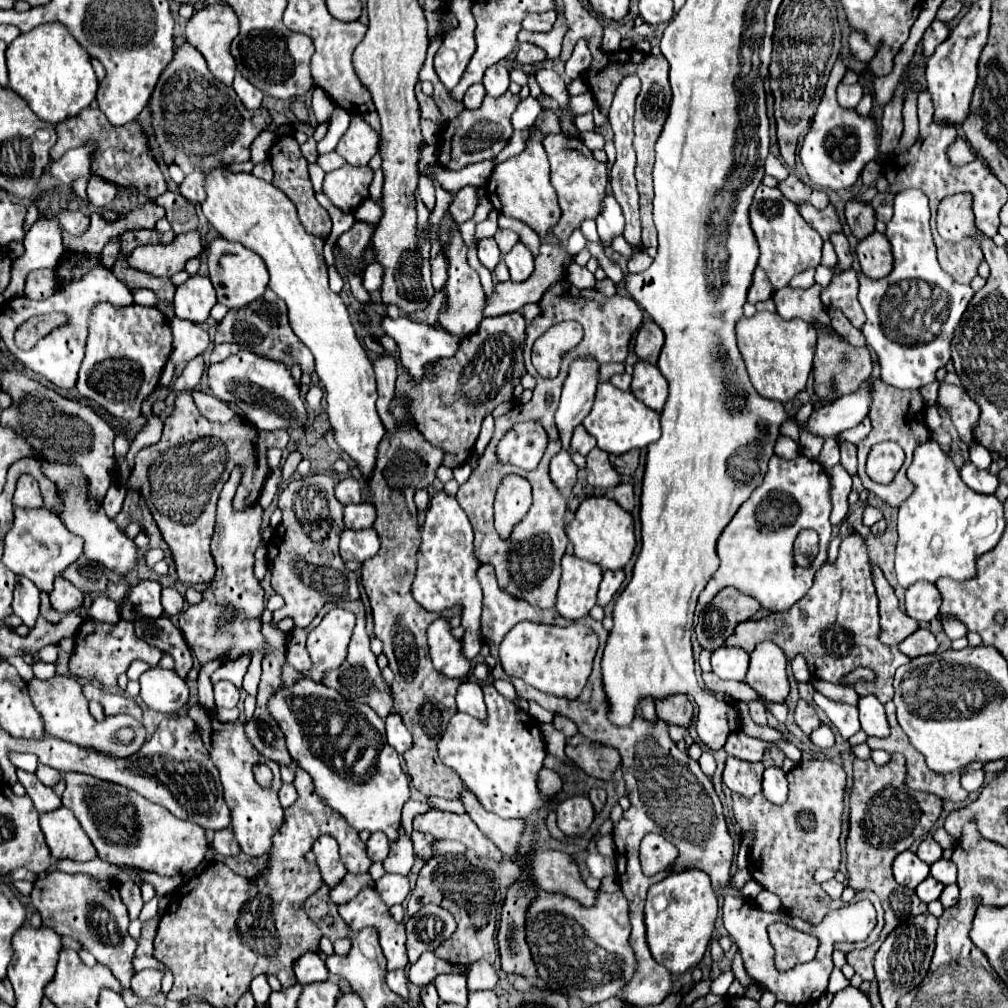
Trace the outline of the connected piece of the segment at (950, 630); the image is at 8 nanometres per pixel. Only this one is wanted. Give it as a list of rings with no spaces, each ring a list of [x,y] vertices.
[[[943,617],[941,623],[943,631],[951,640],[961,638],[961,636],[965,636],[965,632],[967,632],[967,626],[965,626],[961,620],[955,620],[955,617]]]

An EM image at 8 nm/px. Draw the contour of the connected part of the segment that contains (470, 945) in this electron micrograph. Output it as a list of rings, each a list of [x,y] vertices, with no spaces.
[[[433,854],[425,866],[419,872],[419,878],[409,894],[407,900],[407,910],[419,910],[421,906],[433,902],[445,910],[449,910],[457,922],[457,930],[441,944],[435,948],[435,954],[455,966],[469,966],[477,960],[487,960],[489,964],[493,964],[497,960],[497,948],[495,948],[495,928],[497,928],[497,920],[499,920],[499,906],[503,902],[503,892],[501,892],[501,882],[499,876],[501,870],[493,866],[493,862],[489,860],[481,860],[475,854]]]

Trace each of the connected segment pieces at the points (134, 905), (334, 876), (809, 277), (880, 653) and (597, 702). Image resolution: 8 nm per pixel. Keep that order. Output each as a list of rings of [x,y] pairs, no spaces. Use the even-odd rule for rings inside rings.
[[[123,882],[119,886],[119,892],[121,892],[121,898],[129,910],[129,918],[135,920],[143,908],[143,898],[141,898],[141,888],[137,882]]]
[[[319,836],[313,842],[313,854],[317,858],[317,866],[321,870],[321,876],[325,880],[325,884],[331,888],[335,884],[341,882],[341,878],[347,874],[347,868],[341,864],[339,860],[339,852],[337,852],[337,842],[331,836]]]
[[[809,268],[809,270],[801,272],[801,274],[797,274],[797,276],[789,282],[789,286],[793,286],[793,288],[809,288],[809,286],[815,282],[815,280],[813,280],[813,274],[815,274],[815,270]]]
[[[853,532],[851,536],[843,538],[843,542],[839,546],[837,560],[833,564],[825,562],[821,566],[821,570],[815,574],[811,590],[805,594],[805,598],[801,598],[797,604],[793,604],[791,610],[775,612],[775,614],[769,614],[761,620],[741,622],[737,626],[735,634],[725,642],[725,646],[739,646],[747,652],[753,652],[755,644],[759,644],[763,640],[771,640],[779,648],[783,648],[787,660],[793,660],[795,654],[801,654],[807,660],[809,672],[813,670],[813,676],[819,680],[825,680],[825,682],[837,684],[845,674],[849,674],[851,670],[855,670],[859,666],[871,668],[877,674],[877,680],[875,682],[857,682],[855,690],[859,692],[859,696],[873,692],[879,698],[879,702],[883,702],[883,704],[893,698],[893,674],[895,674],[895,670],[901,664],[909,664],[909,660],[911,660],[899,648],[883,646],[879,640],[879,610],[877,610],[877,594],[875,594],[875,586],[873,586],[873,570],[871,570],[871,562],[869,562],[869,550],[867,550],[865,540],[861,538],[859,532]]]
[[[591,674],[583,692],[575,702],[565,702],[565,698],[551,698],[549,694],[541,694],[539,690],[533,690],[529,684],[511,678],[511,684],[515,686],[517,694],[525,700],[533,700],[545,710],[553,714],[567,716],[575,722],[579,734],[587,736],[589,740],[603,742],[607,746],[613,746],[621,754],[621,766],[623,776],[627,784],[627,796],[631,800],[631,808],[623,812],[623,818],[613,828],[615,838],[615,860],[617,860],[617,876],[621,880],[621,888],[625,898],[629,900],[629,918],[631,918],[631,946],[637,954],[637,974],[625,986],[621,992],[621,998],[637,1004],[637,1006],[651,1006],[659,1004],[665,996],[671,994],[671,974],[661,964],[657,964],[649,952],[647,938],[645,938],[645,924],[643,924],[643,906],[645,906],[645,894],[649,886],[661,882],[669,874],[683,872],[687,868],[699,868],[711,876],[711,884],[715,890],[723,890],[729,884],[729,870],[733,864],[733,838],[729,836],[727,822],[723,816],[723,806],[719,796],[715,794],[715,788],[709,780],[709,776],[703,774],[697,760],[689,758],[687,752],[679,750],[669,734],[665,722],[645,722],[641,714],[633,720],[633,726],[617,728],[609,726],[605,720],[605,694],[601,690],[601,678],[599,674]],[[647,834],[661,834],[667,838],[673,846],[677,846],[679,856],[677,860],[663,872],[655,876],[643,876],[639,868],[639,842]]]

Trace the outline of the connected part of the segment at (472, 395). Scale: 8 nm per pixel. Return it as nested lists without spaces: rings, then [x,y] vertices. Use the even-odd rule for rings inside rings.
[[[521,312],[503,314],[495,318],[483,318],[477,332],[465,336],[453,358],[433,360],[433,376],[429,376],[429,364],[425,378],[417,390],[407,386],[409,374],[399,370],[395,396],[405,400],[417,430],[427,442],[445,452],[443,464],[455,468],[465,464],[473,454],[473,444],[479,436],[481,422],[501,402],[511,400],[513,388],[525,374],[523,366],[523,342],[525,342],[525,318]],[[417,398],[417,400],[413,400]]]

